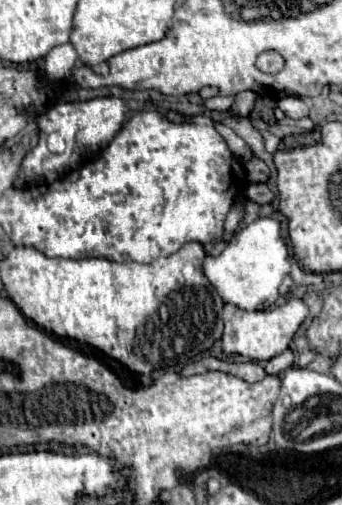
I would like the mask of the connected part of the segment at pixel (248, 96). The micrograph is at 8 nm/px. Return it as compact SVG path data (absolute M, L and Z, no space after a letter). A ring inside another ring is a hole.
M243 91L235 97L231 109L227 111L229 115L237 115L237 117L247 117L255 105L255 99L257 99L257 93L255 91Z

